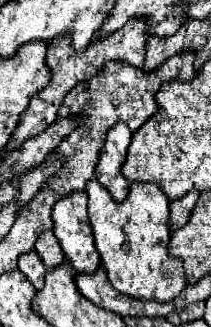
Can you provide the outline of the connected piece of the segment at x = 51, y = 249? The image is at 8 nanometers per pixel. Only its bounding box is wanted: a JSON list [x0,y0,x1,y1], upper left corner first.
[36,230,64,268]

